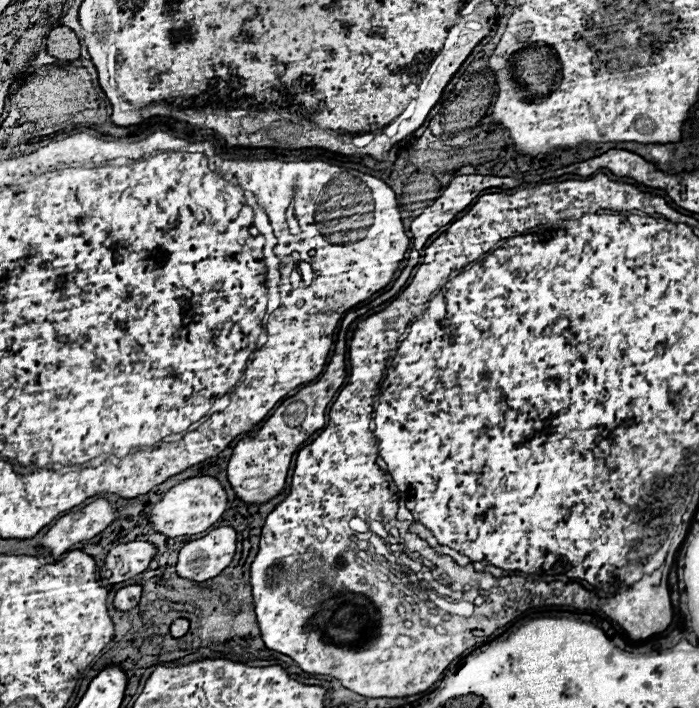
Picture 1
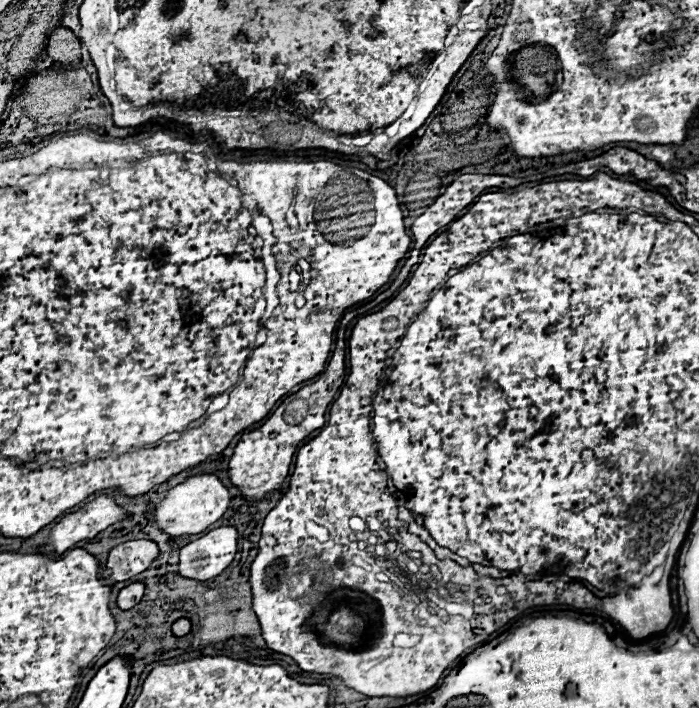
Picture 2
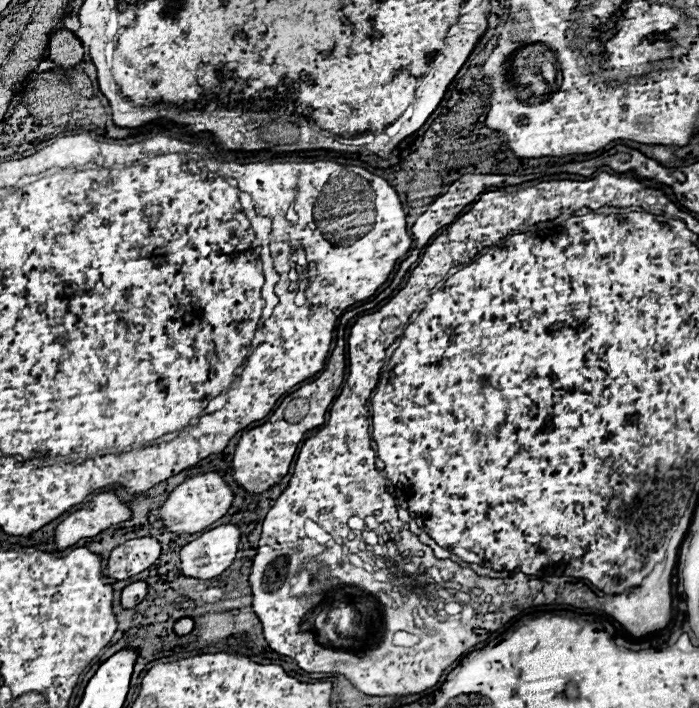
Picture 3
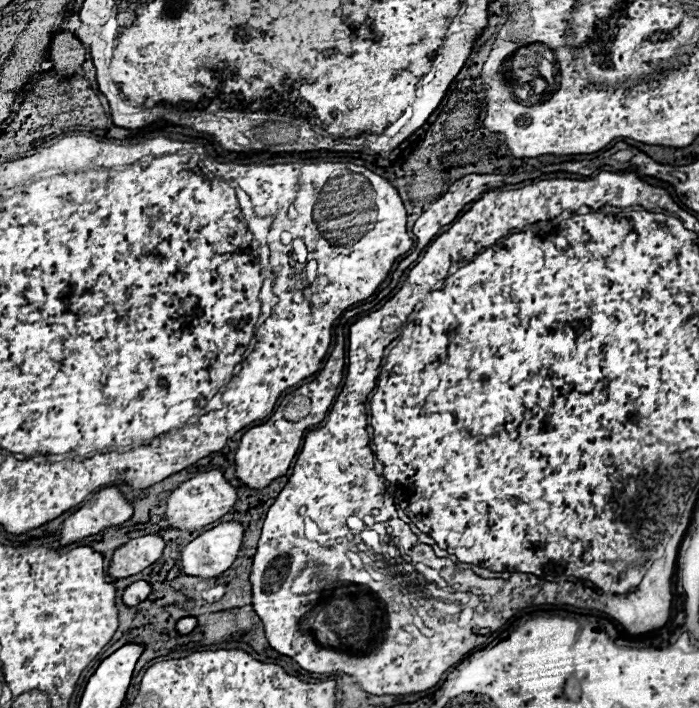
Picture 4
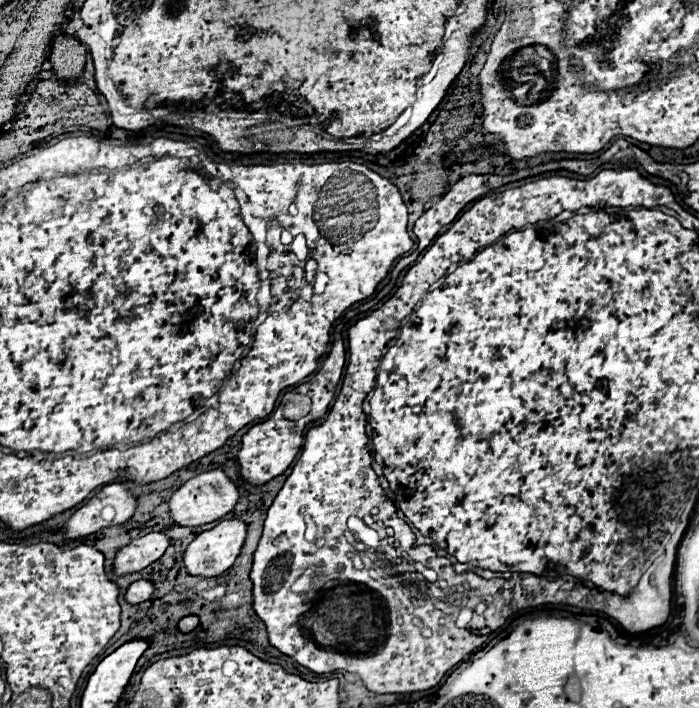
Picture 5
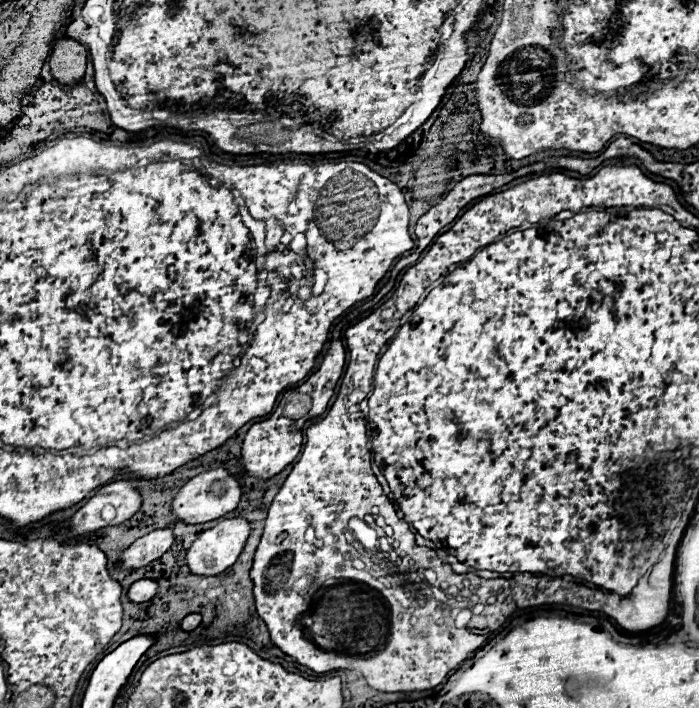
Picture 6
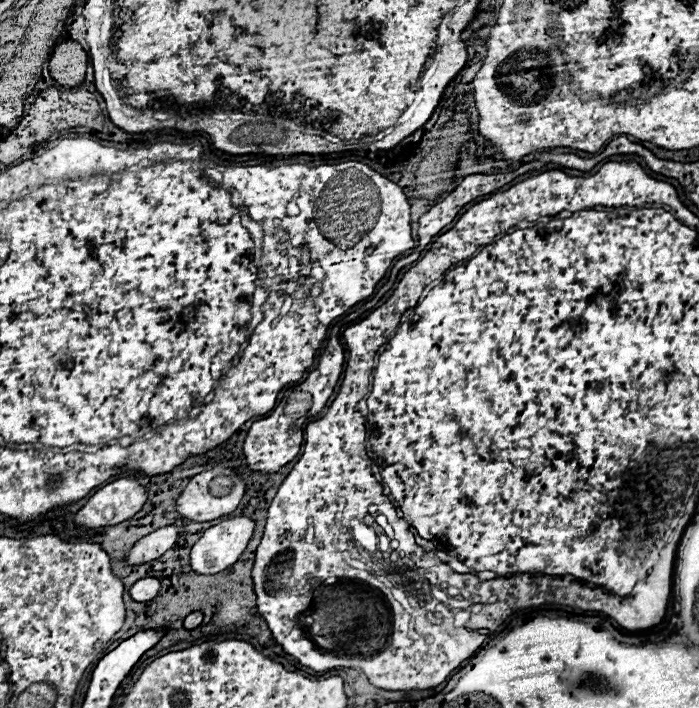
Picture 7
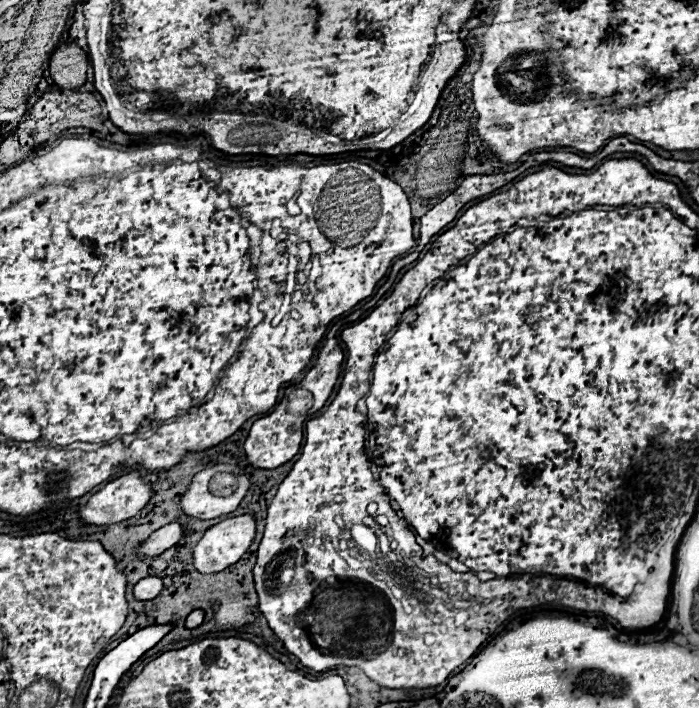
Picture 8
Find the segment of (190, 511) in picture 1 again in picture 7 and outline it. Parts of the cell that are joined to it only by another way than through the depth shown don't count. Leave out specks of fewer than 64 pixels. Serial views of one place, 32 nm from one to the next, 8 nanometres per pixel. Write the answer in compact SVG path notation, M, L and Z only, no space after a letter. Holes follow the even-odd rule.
M216 466L212 470L196 474L176 498L176 512L192 522L208 522L234 512L244 494L244 482L240 478L234 476L234 484L230 488L230 494L226 496L212 496L208 490L210 480L214 480L216 476L230 476L230 474L232 470L224 466Z

